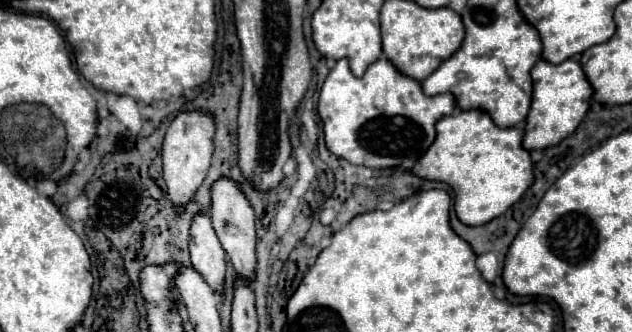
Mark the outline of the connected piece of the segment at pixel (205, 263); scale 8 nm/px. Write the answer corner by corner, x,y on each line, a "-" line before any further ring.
195,213
191,221
189,255
193,267
203,275
203,279
221,293
225,277
225,249
217,239
209,213

